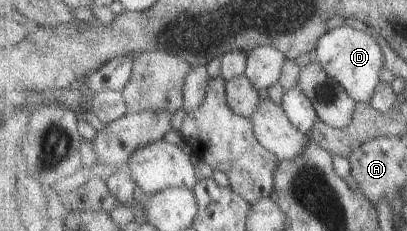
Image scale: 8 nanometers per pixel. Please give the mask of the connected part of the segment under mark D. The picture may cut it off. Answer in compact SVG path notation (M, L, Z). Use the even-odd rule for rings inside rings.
M342 24L325 34L317 44L314 60L321 62L325 72L335 78L357 103L370 102L381 84L381 69L385 67L385 56L375 36Z

